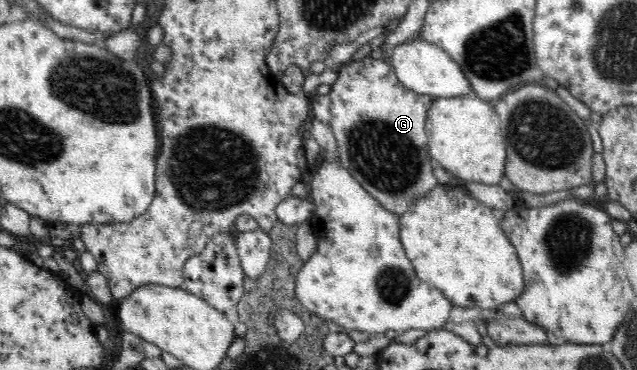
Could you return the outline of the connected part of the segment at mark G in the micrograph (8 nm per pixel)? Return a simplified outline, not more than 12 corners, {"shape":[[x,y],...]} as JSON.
{"shape":[[361,51],[311,117],[340,164],[401,215],[437,184],[433,97]]}

